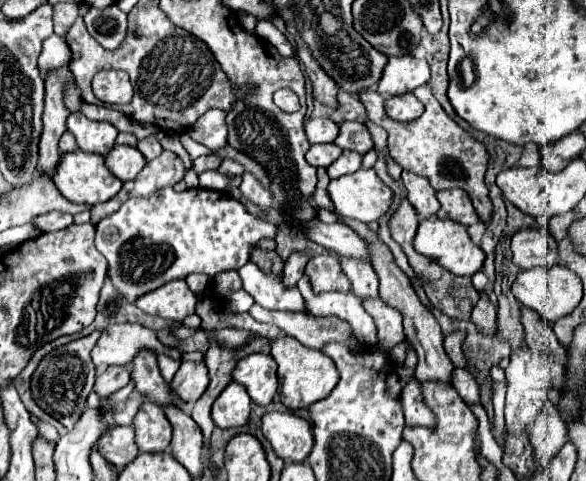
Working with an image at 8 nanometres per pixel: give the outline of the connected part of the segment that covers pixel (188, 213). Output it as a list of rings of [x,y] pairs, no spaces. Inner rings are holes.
[[[164,188],[150,198],[132,198],[124,202],[118,212],[98,222],[96,248],[108,260],[108,274],[112,282],[116,282],[120,294],[134,302],[138,296],[194,272],[202,272],[212,278],[218,272],[238,270],[250,260],[252,246],[262,238],[274,238],[274,234],[276,226],[268,226],[268,222],[252,218],[252,214],[248,214],[228,192],[218,194],[216,190],[204,188],[174,192],[174,188]],[[136,246],[140,246],[142,258],[150,250],[150,260],[152,254],[160,250],[160,260],[166,262],[160,273],[144,280],[134,280],[130,272],[124,272],[124,256],[134,256]]]

